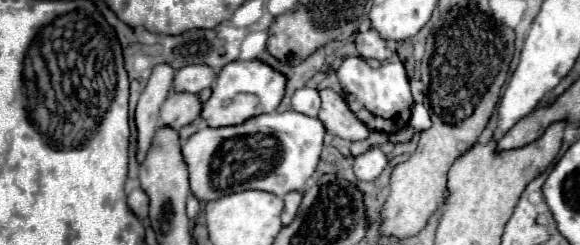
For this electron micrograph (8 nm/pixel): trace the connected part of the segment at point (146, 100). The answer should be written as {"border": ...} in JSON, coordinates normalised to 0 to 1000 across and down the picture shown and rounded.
{"border":[[[286,261],[269,269],[241,408],[234,433],[234,465],[231,465],[231,498],[234,498],[234,653],[238,669],[248,661],[266,547],[272,531],[276,506],[276,433],[283,424],[290,367],[297,351],[297,318],[300,318],[300,286]]]}

